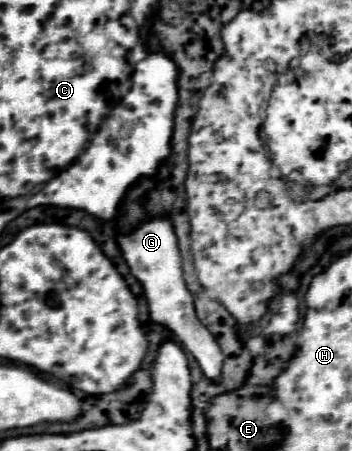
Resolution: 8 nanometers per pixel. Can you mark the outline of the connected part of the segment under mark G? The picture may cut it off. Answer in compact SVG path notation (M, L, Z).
M167 215L141 221L131 233L119 235L117 243L121 247L123 259L131 269L131 275L143 285L151 319L175 335L175 339L183 345L183 349L197 359L207 379L211 379L213 383L219 383L225 357L215 337L195 315L193 297L183 279L183 259L177 245L177 235L173 231L173 221Z

